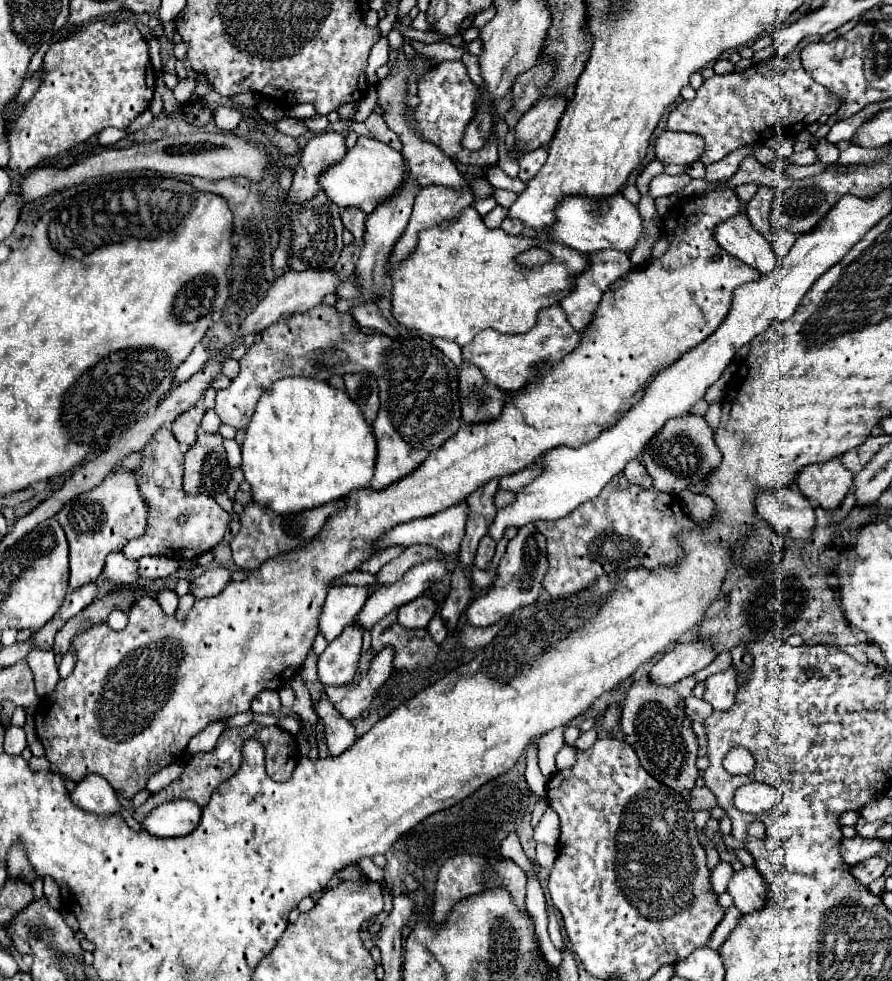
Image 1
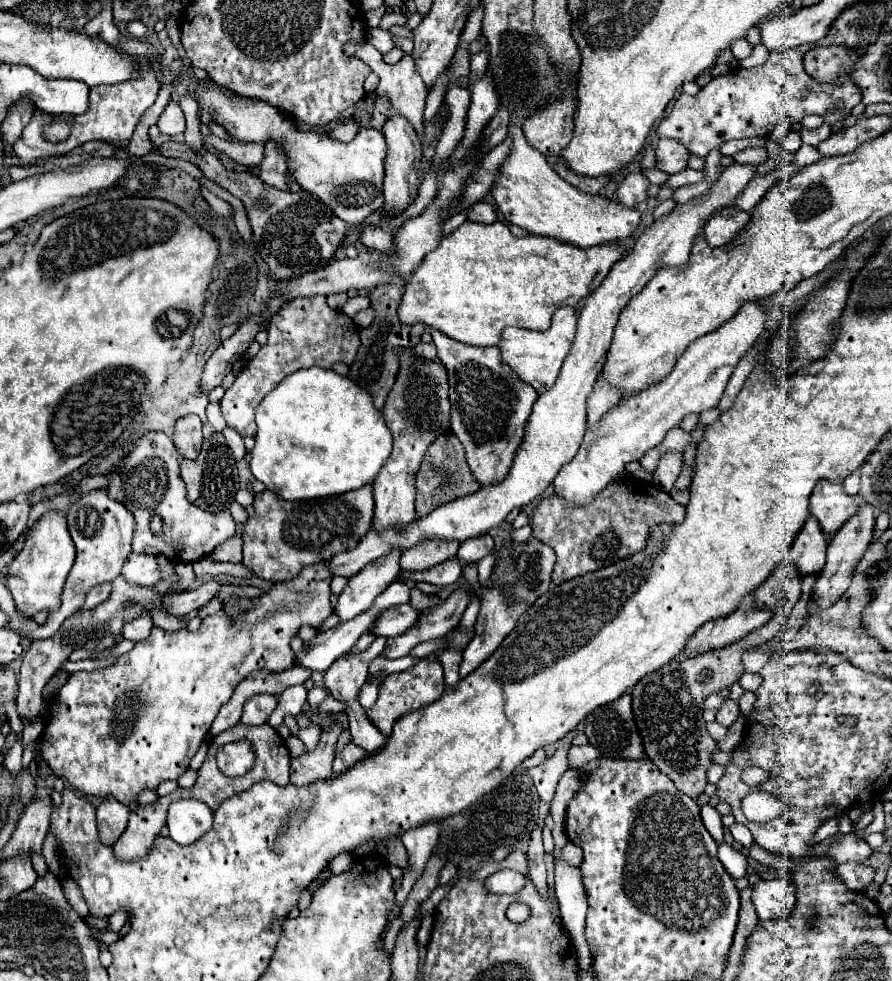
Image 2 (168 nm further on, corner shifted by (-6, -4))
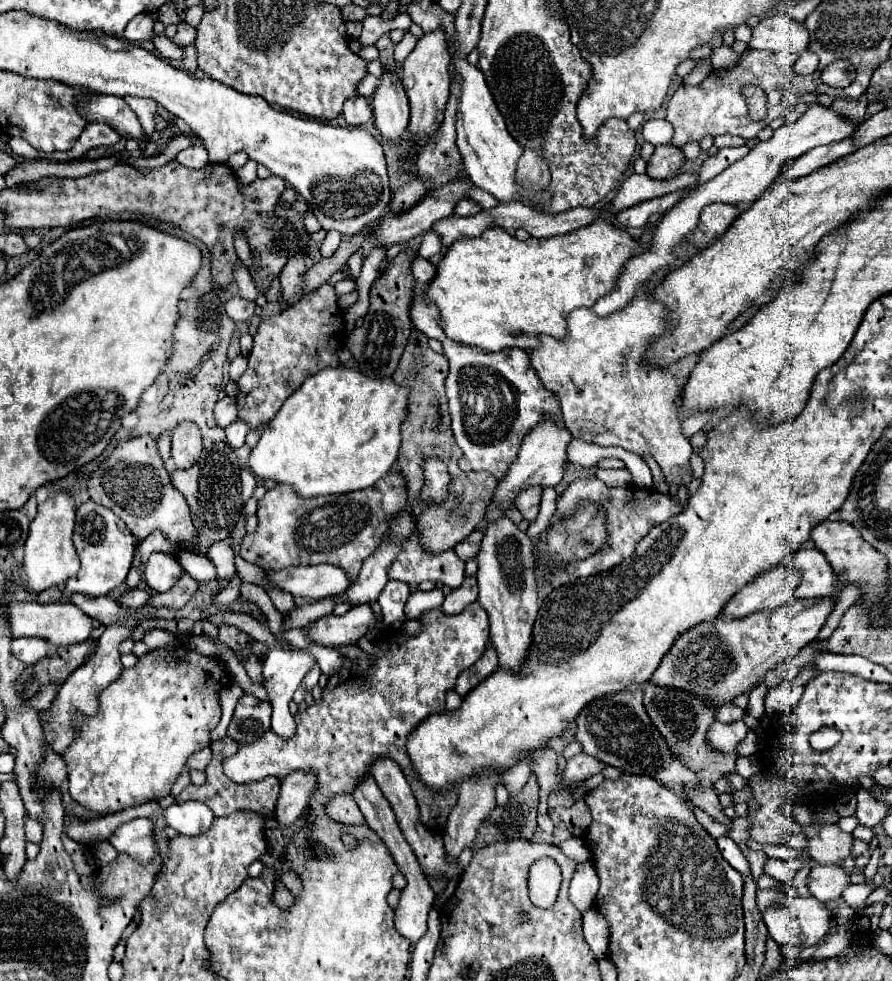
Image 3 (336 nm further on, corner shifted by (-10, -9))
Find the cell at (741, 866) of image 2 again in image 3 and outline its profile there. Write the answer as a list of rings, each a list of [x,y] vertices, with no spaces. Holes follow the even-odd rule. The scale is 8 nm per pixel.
[[[722,836],[722,838],[716,840],[716,844],[718,844],[718,850],[724,856],[724,860],[730,866],[734,866],[734,870],[738,870],[742,876],[750,876],[750,864],[748,864],[746,856],[742,854],[742,850],[738,848],[738,844],[732,838]]]

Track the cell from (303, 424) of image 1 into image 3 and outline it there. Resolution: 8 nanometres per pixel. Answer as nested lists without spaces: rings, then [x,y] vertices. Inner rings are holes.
[[[326,368],[304,380],[304,384],[282,404],[276,416],[264,426],[258,444],[250,454],[250,470],[258,480],[286,484],[300,498],[346,494],[374,486],[390,472],[398,458],[400,424],[406,418],[408,390],[386,380],[372,380],[358,370]]]

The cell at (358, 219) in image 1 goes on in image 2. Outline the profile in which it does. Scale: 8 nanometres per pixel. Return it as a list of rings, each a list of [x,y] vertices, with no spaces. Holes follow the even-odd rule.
[[[364,229],[360,243],[364,243],[370,249],[382,251],[382,253],[392,253],[394,247],[394,235],[390,235],[386,229]]]

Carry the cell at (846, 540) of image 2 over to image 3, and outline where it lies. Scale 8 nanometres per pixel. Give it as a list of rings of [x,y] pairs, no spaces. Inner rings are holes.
[[[838,576],[834,594],[828,598],[800,598],[790,600],[786,606],[772,612],[764,610],[760,614],[734,620],[718,616],[714,622],[704,622],[674,642],[672,650],[664,656],[650,682],[704,696],[716,706],[728,704],[734,696],[748,692],[756,682],[764,680],[770,668],[792,658],[802,646],[818,636],[820,628],[836,608],[838,592],[842,592],[844,586],[846,582],[842,576]]]

